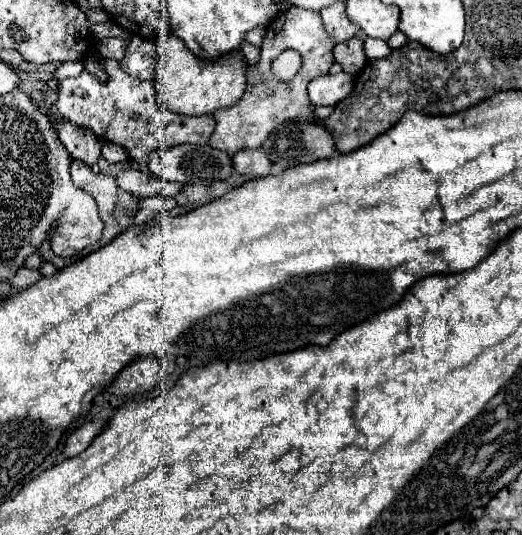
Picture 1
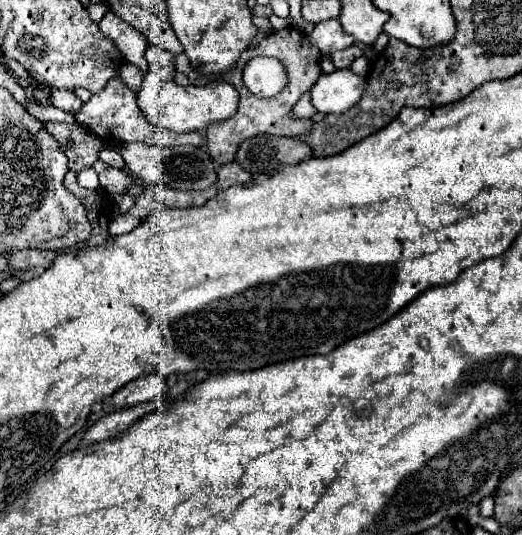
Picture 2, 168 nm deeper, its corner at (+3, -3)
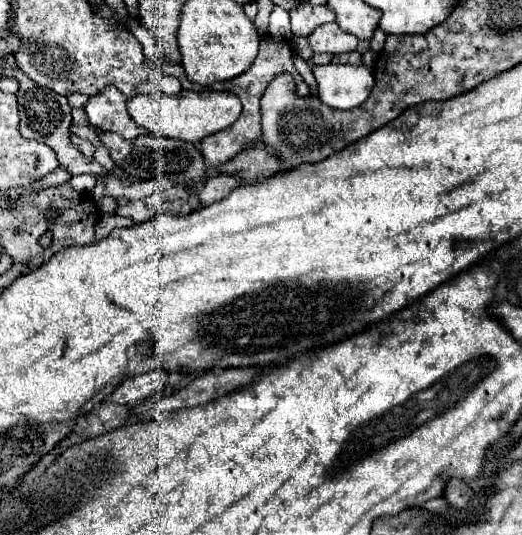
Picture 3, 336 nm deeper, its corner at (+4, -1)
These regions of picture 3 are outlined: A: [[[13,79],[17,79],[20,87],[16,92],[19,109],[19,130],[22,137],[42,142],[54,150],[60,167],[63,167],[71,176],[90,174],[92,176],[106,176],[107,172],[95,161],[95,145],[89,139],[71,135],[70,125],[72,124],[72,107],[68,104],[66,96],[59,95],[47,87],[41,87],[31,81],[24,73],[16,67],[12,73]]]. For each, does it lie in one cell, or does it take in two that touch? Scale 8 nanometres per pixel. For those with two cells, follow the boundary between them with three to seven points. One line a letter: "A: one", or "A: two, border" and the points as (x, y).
A: two, border (71, 135), (70, 141), (83, 154), (92, 158)

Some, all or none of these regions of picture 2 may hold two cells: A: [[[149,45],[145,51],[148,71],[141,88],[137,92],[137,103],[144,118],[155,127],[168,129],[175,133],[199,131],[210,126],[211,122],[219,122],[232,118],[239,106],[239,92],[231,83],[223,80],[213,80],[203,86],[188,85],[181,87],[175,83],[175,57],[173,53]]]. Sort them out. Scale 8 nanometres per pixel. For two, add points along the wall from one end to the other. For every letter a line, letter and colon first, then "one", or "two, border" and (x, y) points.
A: one

